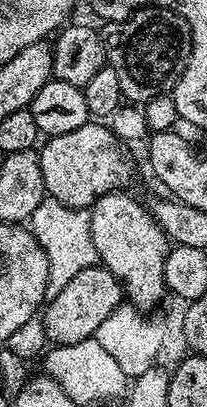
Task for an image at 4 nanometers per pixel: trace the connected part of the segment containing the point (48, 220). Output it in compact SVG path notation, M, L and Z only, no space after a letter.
M46 195L39 206L35 206L35 214L31 214L27 227L43 246L43 254L47 254L47 270L49 271L49 292L63 290L79 270L98 267L99 261L95 242L91 239L90 209L63 206L54 196Z

